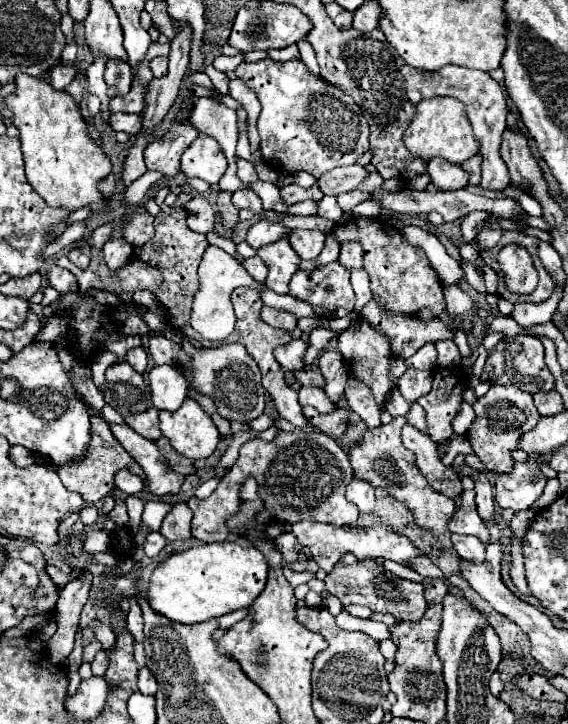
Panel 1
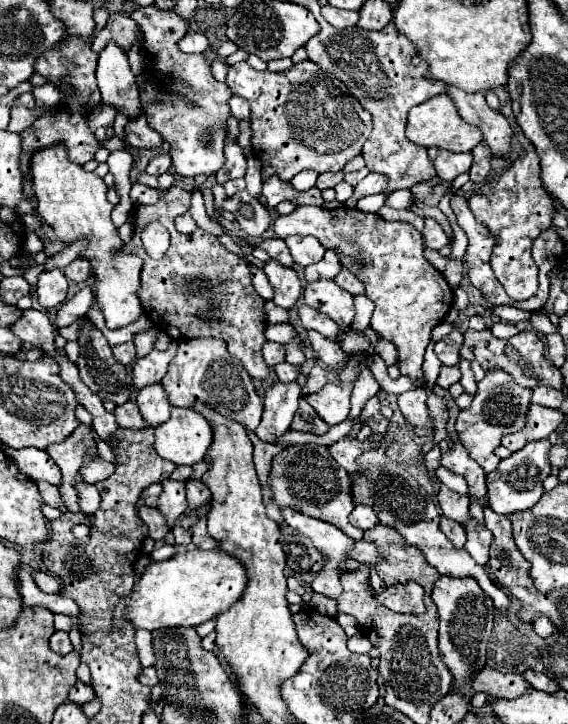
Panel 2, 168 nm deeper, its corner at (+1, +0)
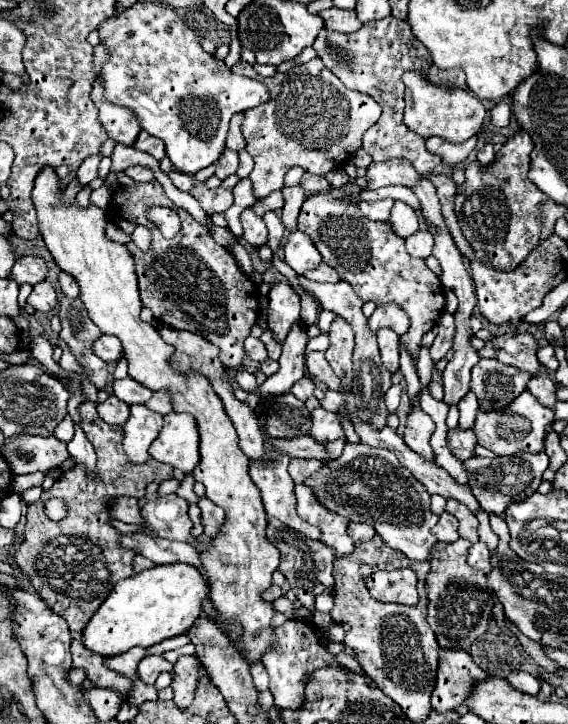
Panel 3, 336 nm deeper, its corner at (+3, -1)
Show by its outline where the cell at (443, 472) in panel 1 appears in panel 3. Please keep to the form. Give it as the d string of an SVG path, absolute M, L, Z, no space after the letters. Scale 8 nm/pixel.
M447 500L447 508L449 514L453 514L459 520L459 536L461 538L469 538L471 542L477 542L477 518L473 518L473 512L469 508L465 508L465 504L455 502L455 500Z

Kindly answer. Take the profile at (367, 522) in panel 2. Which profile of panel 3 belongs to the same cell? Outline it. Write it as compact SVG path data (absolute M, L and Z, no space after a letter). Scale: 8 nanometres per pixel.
M351 522L349 524L349 536L355 540L355 542L363 542L363 540L369 540L375 536L375 530L371 524L357 524L357 522Z

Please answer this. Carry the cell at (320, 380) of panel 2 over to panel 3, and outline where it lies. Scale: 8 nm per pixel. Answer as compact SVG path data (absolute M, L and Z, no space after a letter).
M303 376L299 382L295 382L293 384L293 390L291 390L299 400L309 400L313 394L315 394L315 382L311 380L311 378L307 378L307 376Z

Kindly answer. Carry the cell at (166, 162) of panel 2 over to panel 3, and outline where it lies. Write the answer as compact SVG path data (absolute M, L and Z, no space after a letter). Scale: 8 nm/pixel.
M133 166L133 168L129 168L125 174L127 174L129 178L133 178L135 182L151 182L151 180L155 180L153 170L147 168L147 166Z

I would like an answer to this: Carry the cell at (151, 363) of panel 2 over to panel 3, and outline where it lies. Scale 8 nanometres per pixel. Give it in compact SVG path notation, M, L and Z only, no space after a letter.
M127 376L123 380L113 382L113 394L131 406L131 404L145 404L153 396L153 390L141 386L137 380Z

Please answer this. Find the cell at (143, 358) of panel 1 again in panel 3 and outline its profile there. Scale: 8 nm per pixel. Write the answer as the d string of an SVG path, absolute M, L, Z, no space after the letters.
M103 336L103 338L99 338L99 340L95 342L95 346L93 346L93 352L95 352L101 360L105 360L105 362L117 362L119 358L123 358L123 346L121 346L121 342L119 342L117 338L113 338L113 336Z

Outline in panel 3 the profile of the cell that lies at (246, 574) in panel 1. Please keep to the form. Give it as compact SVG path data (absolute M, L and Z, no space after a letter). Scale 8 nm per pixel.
M165 564L165 566L153 566L149 570L143 570L139 574L133 574L131 578L125 578L115 584L111 594L105 598L97 614L89 620L89 626L83 630L83 642L93 652L103 656L115 656L123 654L133 646L153 646L161 640L185 634L193 622L203 612L203 600L209 596L209 580L203 576L203 572L191 564Z

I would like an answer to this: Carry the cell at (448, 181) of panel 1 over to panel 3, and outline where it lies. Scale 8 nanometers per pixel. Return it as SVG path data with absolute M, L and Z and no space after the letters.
M427 138L427 150L441 156L443 164L449 168L455 168L461 162L465 162L467 156L473 152L475 144L477 144L477 138L469 138L469 142L461 142L461 144L451 144L451 142L445 142L443 138Z

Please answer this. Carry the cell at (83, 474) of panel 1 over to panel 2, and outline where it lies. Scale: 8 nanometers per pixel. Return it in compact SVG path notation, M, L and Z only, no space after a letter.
M79 425L75 429L75 433L71 433L71 437L67 437L67 441L57 443L57 445L49 445L45 451L47 455L59 465L61 473L63 473L63 485L59 489L63 503L69 511L75 511L75 503L77 503L77 491L73 487L73 483L83 481L79 477L79 467L83 465L83 457L87 453L95 453L95 441L93 441L93 433L89 429L91 425Z

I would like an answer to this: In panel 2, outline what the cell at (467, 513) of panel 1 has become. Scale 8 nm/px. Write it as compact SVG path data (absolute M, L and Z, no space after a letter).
M469 519L469 523L465 525L465 531L467 531L467 543L465 543L467 553L479 565L487 565L487 561L489 561L489 545L493 541L491 531L485 529L485 527L477 527L473 519Z

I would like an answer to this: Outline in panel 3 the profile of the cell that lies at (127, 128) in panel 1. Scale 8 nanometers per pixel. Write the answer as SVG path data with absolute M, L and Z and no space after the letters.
M145 130L139 132L139 136L137 136L137 140L135 140L133 146L137 150L141 150L141 152L147 152L147 154L155 156L157 160L163 160L165 158L165 144L163 144L163 140L147 134Z

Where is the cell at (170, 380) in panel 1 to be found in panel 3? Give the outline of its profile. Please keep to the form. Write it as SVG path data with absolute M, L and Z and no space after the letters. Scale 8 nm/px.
M133 404L131 416L123 426L123 446L131 462L145 462L149 458L149 446L157 438L163 426L163 416L149 410L145 404Z

